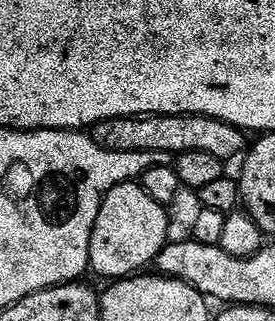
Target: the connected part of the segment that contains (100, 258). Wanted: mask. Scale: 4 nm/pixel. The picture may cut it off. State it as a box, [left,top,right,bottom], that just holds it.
[88,181,170,280]

